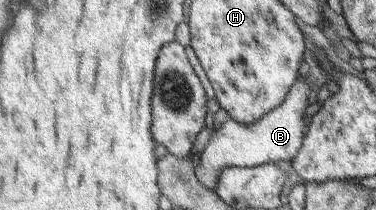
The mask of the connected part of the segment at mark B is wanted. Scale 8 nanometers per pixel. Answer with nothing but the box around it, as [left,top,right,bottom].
[194,80,307,192]

